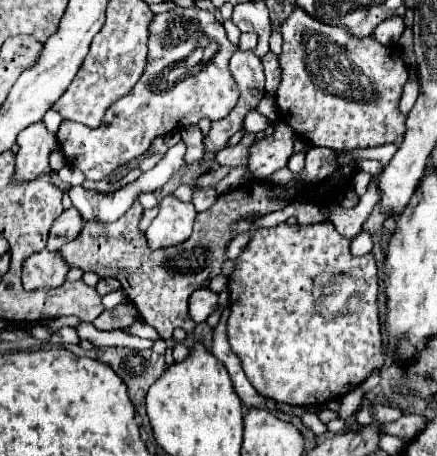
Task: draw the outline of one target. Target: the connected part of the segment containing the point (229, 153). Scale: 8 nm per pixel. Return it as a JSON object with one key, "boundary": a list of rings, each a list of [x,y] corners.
{"boundary":[[[244,134],[238,144],[222,148],[222,150],[216,154],[216,160],[218,160],[222,166],[228,166],[228,168],[246,166],[246,164],[248,164],[246,150],[248,150],[248,146],[250,146],[252,140],[254,140],[254,134]]]}

